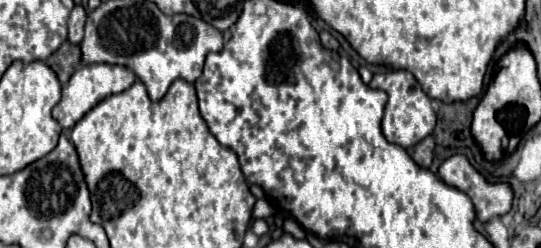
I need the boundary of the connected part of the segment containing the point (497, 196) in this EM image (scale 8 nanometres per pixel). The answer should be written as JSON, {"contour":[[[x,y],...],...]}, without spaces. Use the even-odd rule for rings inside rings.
{"contour":[[[454,154],[440,164],[438,176],[458,190],[466,192],[476,208],[476,218],[488,222],[494,216],[504,216],[512,208],[514,192],[508,182],[488,182],[464,154]]]}

